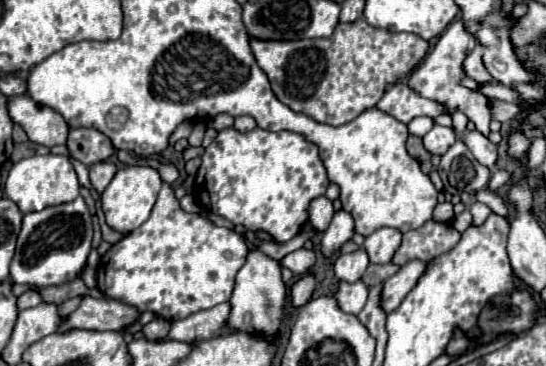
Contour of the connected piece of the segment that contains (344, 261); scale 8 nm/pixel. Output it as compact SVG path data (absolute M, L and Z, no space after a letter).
M358 249L354 253L346 253L346 255L340 255L334 263L334 273L340 281L346 281L346 283L356 283L366 267L368 267L368 255L364 249Z

